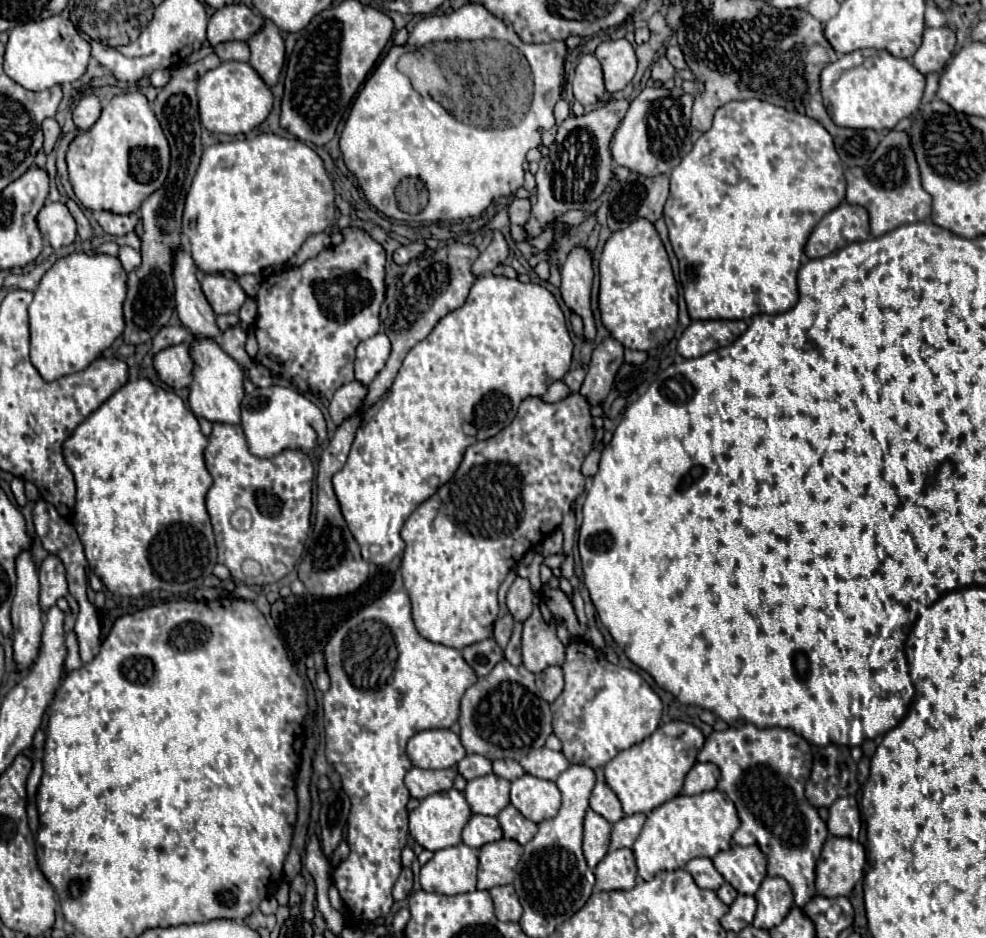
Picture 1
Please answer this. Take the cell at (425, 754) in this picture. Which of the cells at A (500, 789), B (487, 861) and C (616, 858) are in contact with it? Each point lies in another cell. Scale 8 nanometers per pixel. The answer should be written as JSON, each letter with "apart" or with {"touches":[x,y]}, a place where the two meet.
{"A":"apart","B":"apart","C":"apart"}

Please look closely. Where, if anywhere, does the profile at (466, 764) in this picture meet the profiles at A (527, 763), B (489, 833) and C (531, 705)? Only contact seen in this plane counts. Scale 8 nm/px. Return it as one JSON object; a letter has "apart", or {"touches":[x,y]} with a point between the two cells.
{"A":"apart","B":"apart","C":{"touches":[480,754]}}

